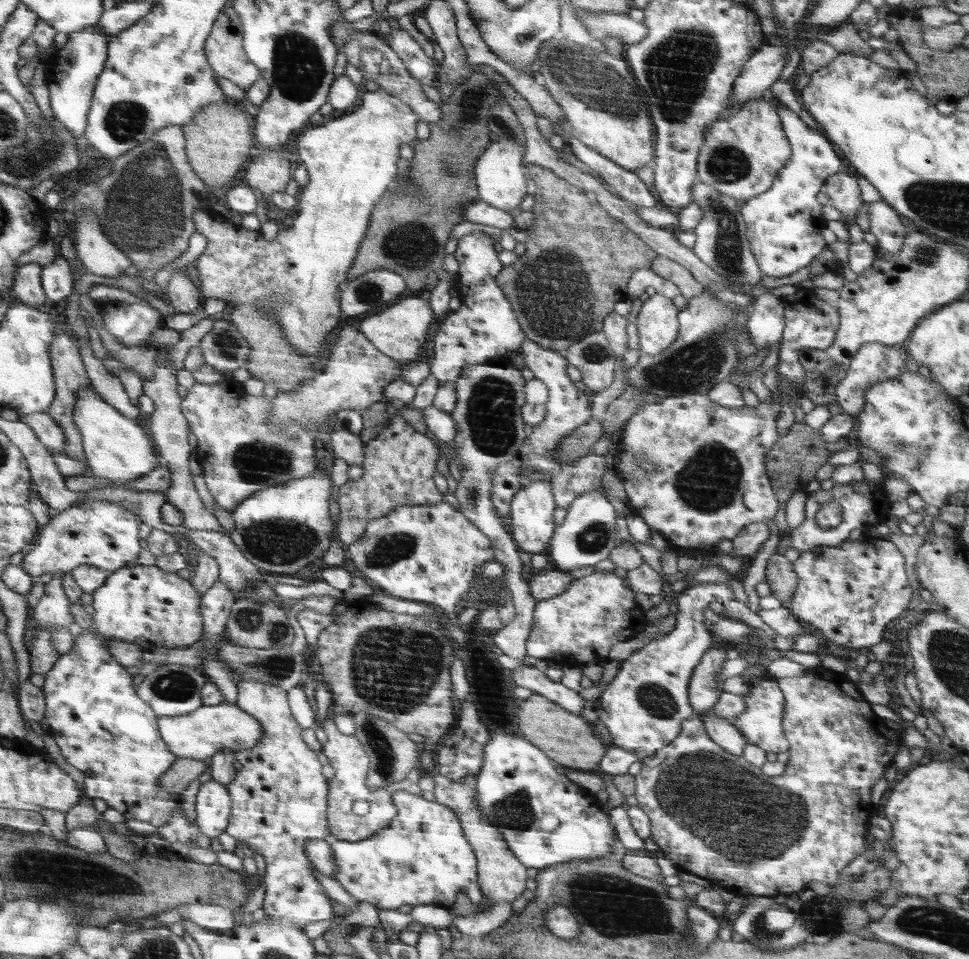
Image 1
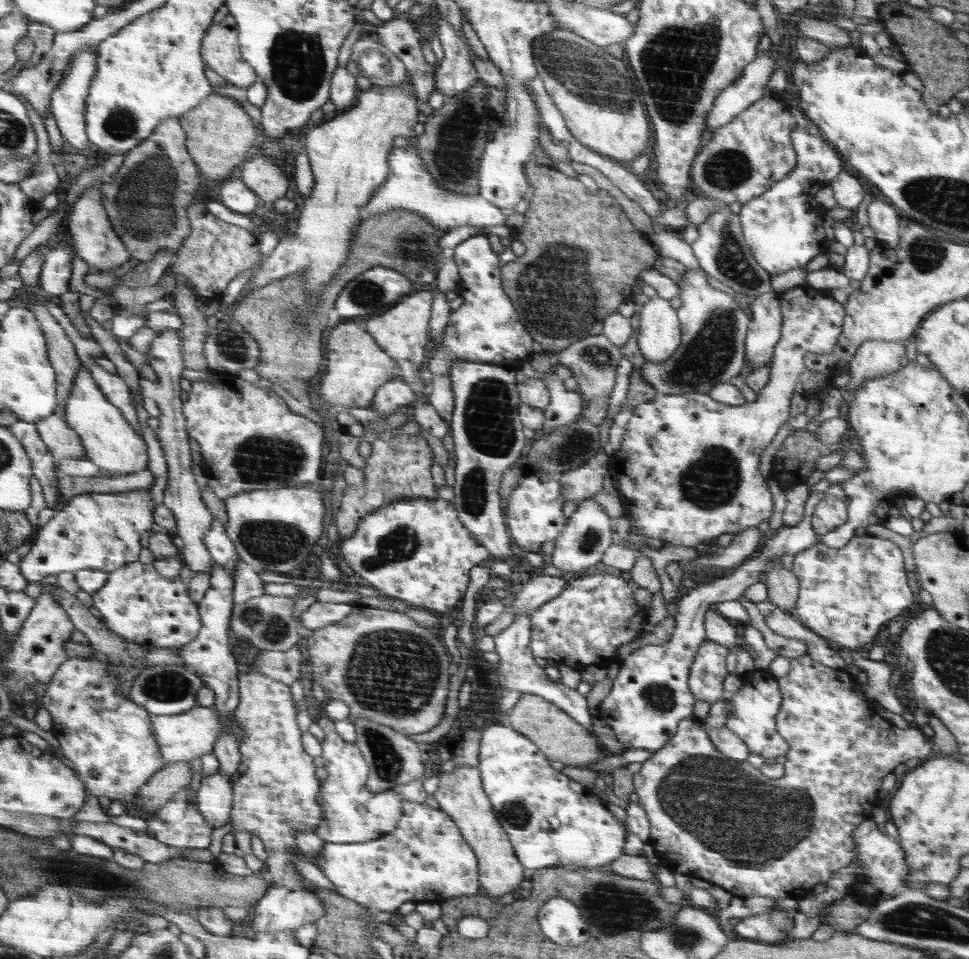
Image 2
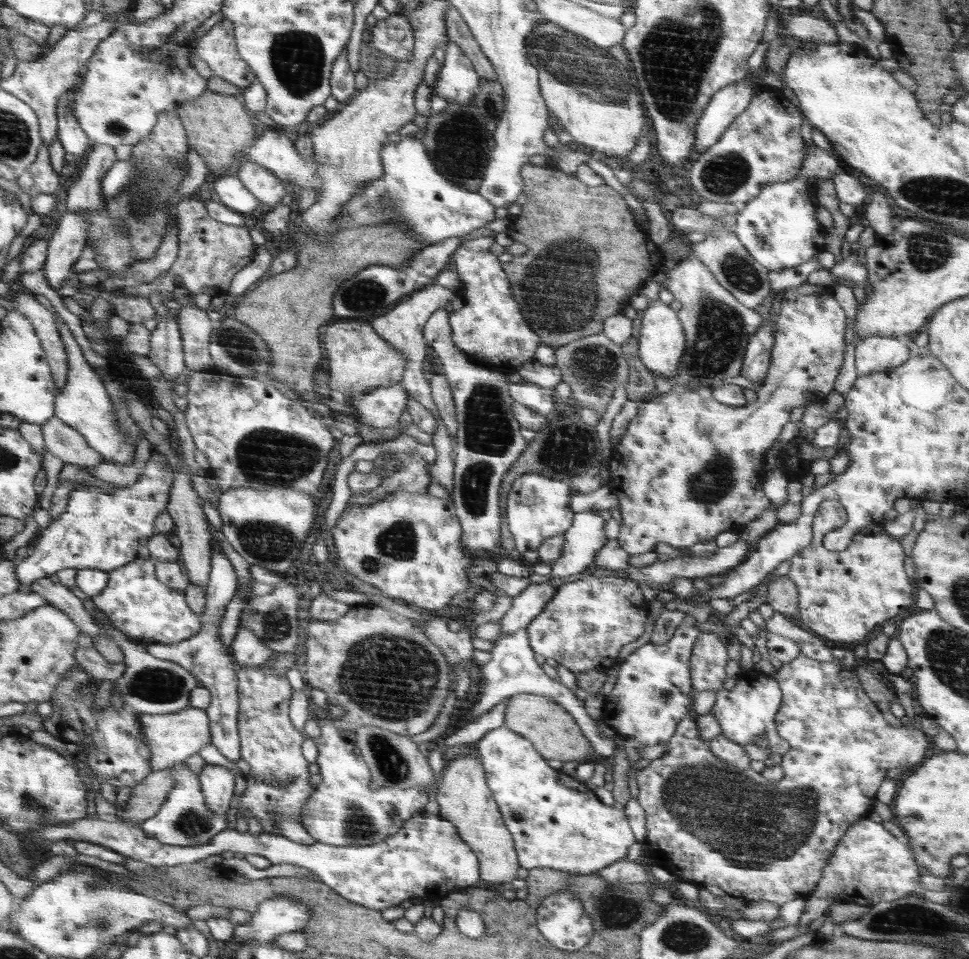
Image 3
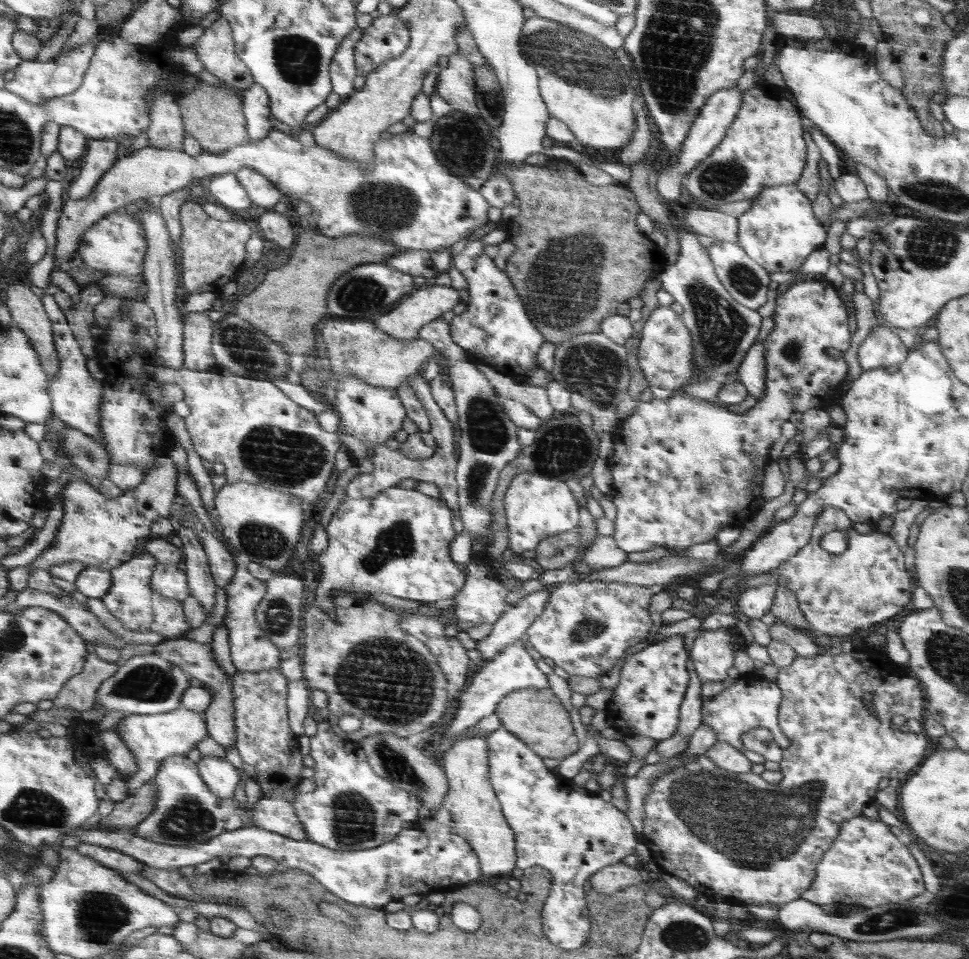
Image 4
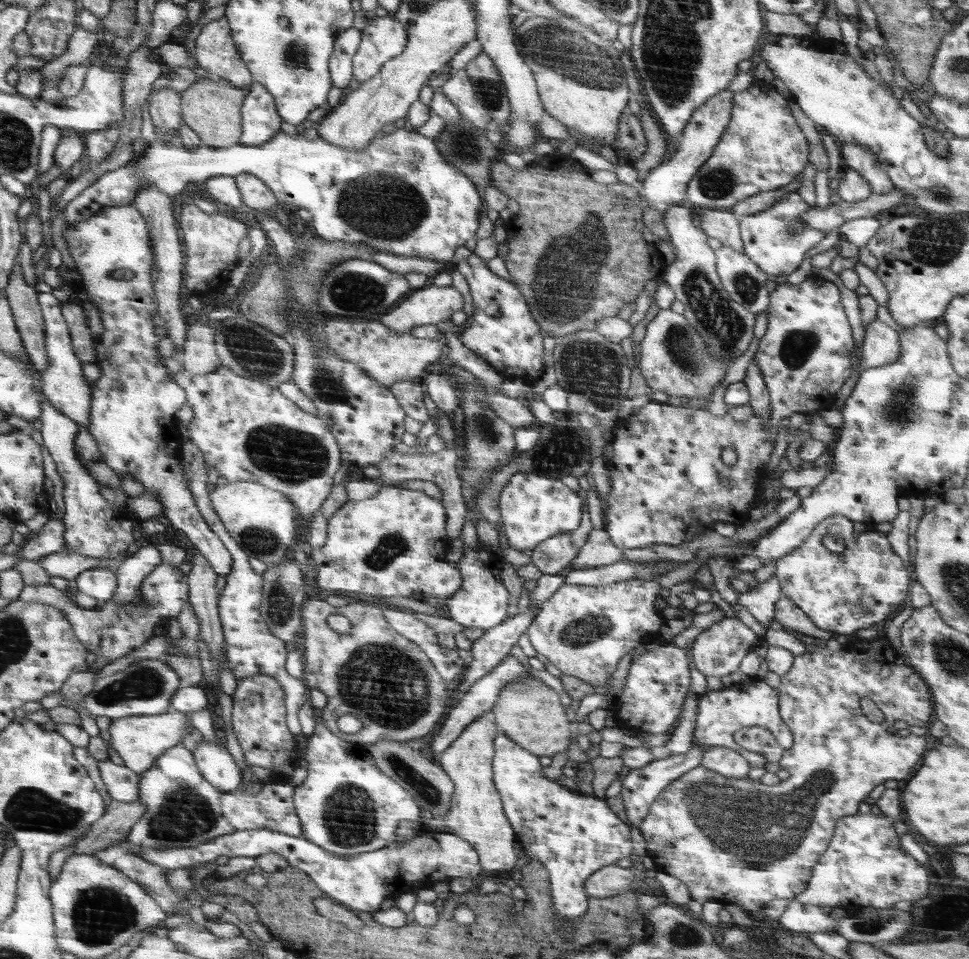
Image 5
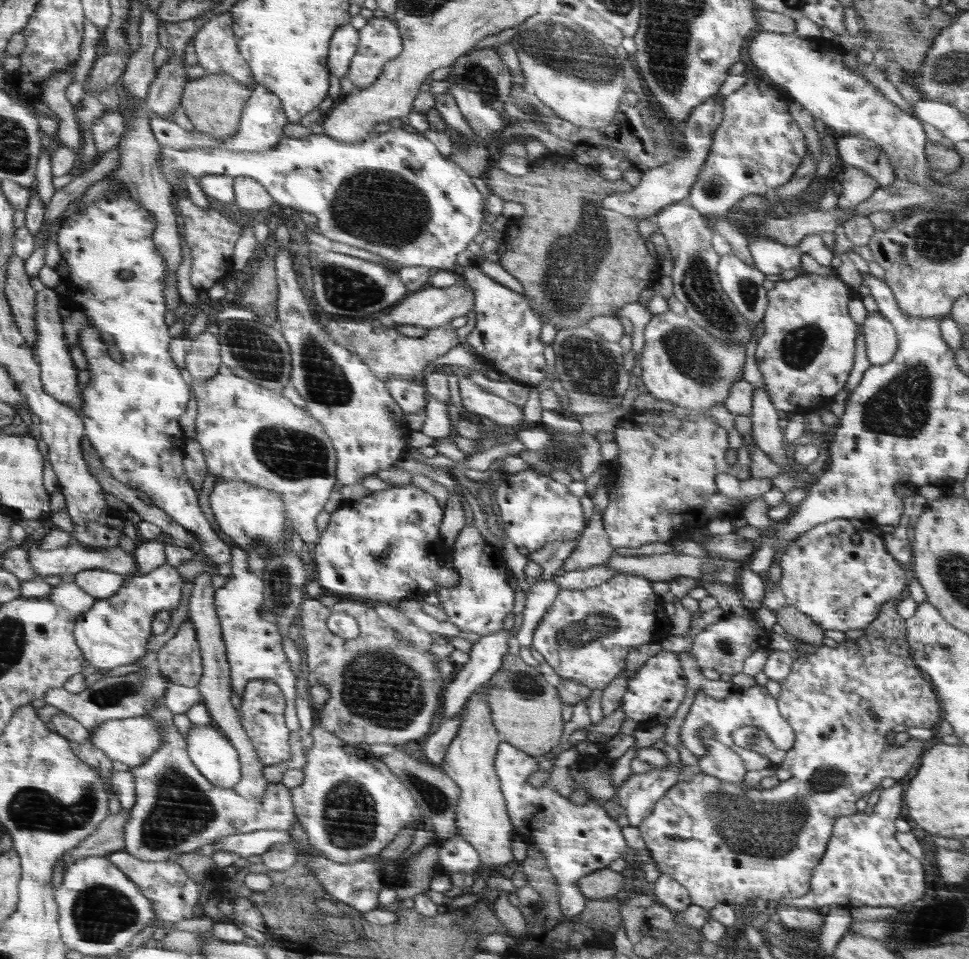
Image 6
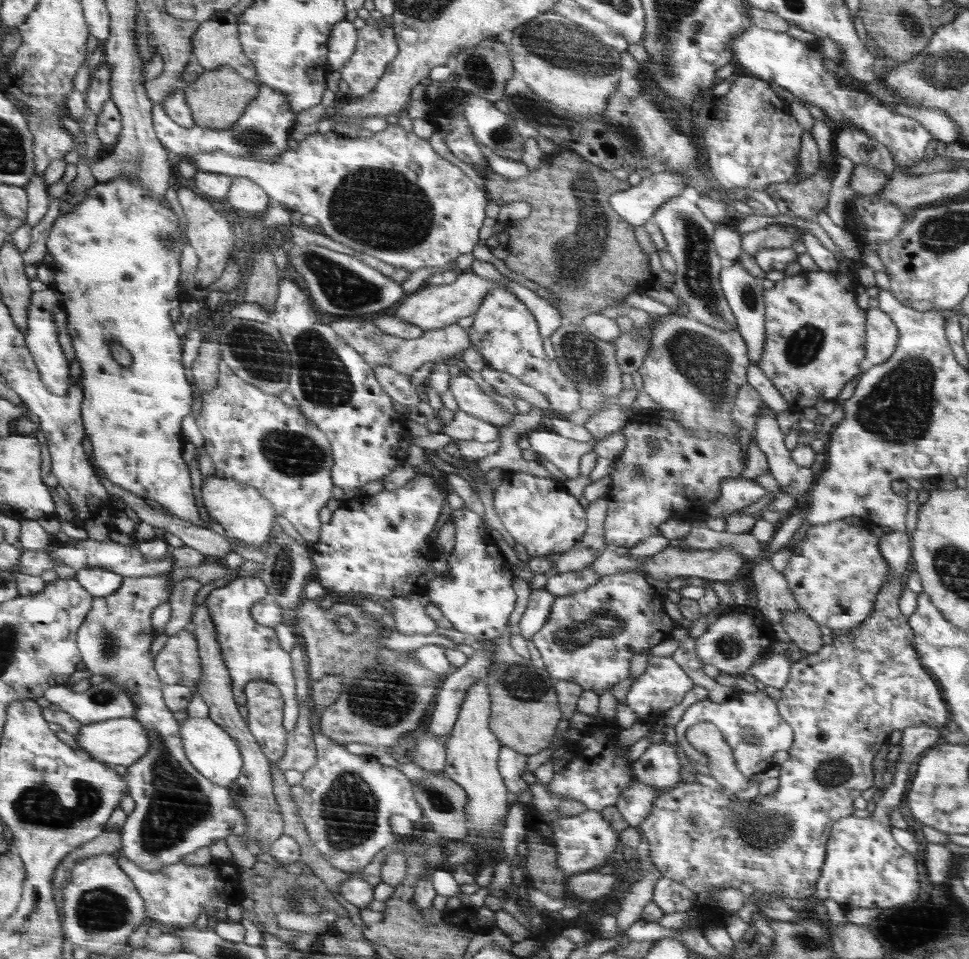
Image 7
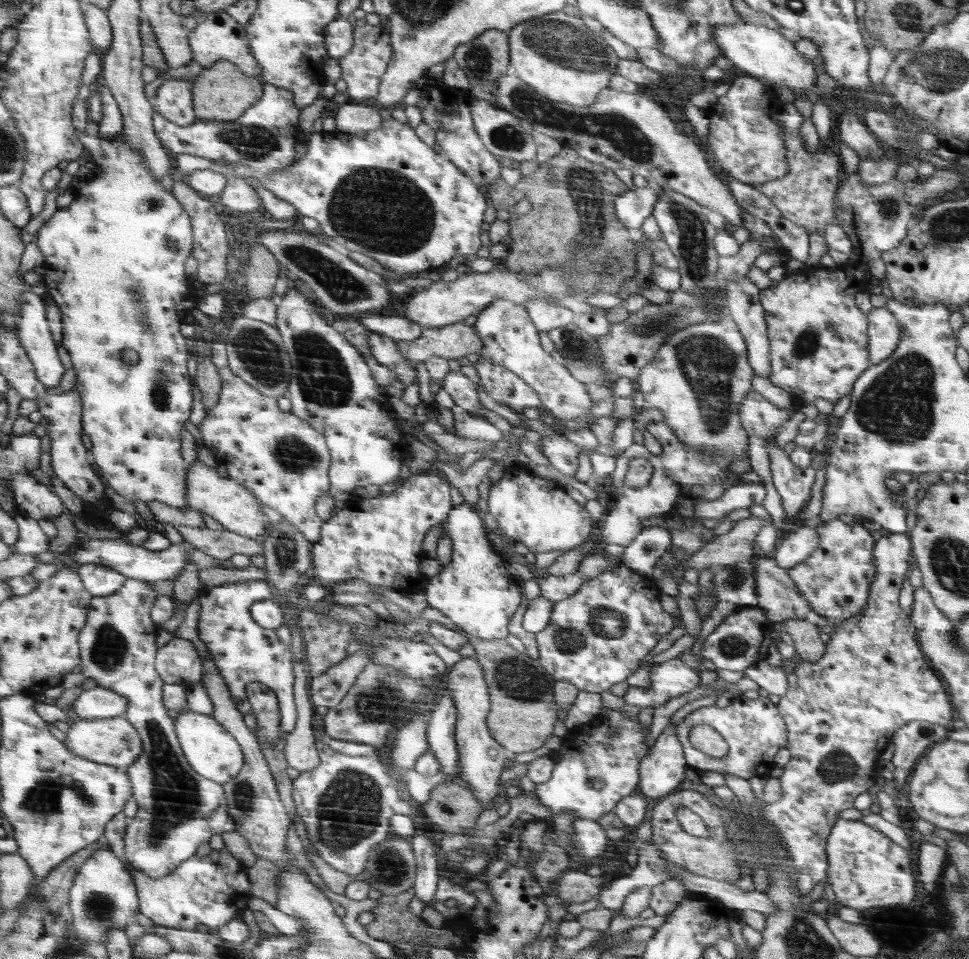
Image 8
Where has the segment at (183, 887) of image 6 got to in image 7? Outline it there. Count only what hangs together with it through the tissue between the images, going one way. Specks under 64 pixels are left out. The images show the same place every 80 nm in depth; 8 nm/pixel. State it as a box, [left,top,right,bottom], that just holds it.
[118,854,245,943]

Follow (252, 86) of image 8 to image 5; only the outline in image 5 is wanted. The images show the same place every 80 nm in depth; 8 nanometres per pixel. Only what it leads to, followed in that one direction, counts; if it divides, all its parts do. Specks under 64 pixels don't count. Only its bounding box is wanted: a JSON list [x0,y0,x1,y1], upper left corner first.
[181,77,244,148]

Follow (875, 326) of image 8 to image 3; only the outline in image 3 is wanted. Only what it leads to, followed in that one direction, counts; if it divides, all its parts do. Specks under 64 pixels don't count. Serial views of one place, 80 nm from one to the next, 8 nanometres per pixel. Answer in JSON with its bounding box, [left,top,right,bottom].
[855,335,910,377]

